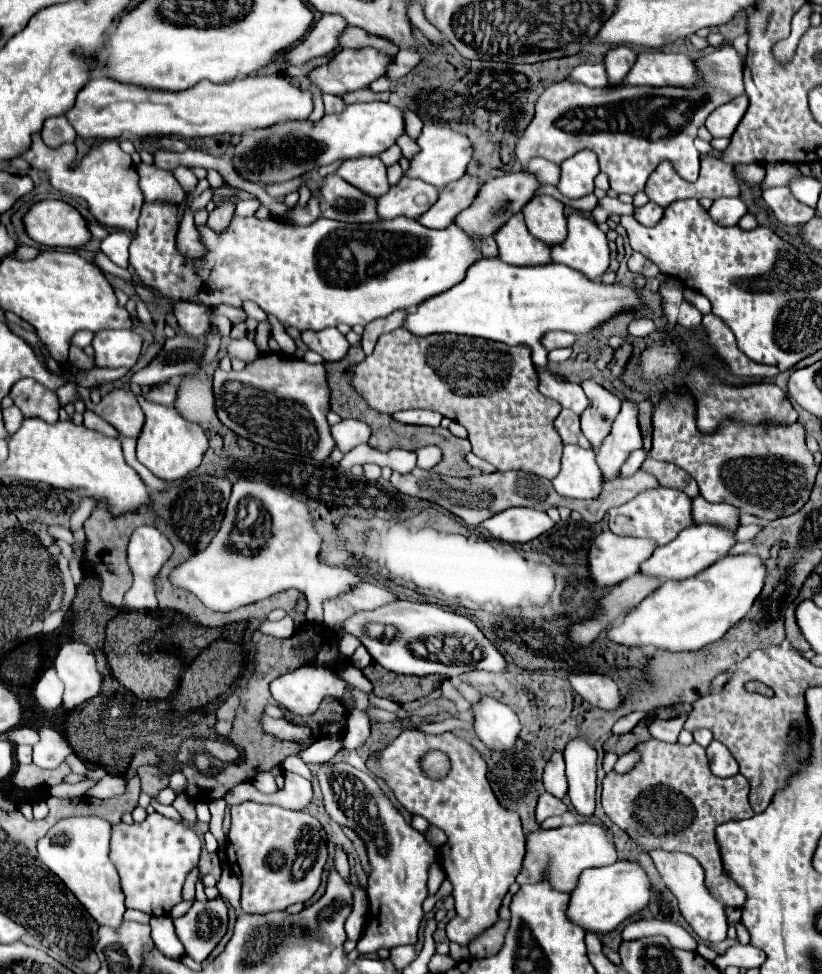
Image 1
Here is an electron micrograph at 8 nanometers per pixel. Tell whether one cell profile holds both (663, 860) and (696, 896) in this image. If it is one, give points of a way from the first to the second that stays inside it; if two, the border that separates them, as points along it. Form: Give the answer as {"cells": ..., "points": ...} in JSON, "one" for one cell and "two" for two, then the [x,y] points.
{"cells":"one","points":[[668,865],[685,887]]}

